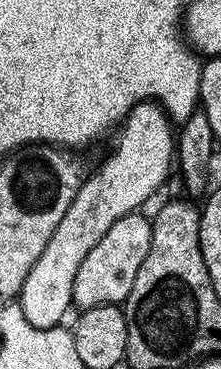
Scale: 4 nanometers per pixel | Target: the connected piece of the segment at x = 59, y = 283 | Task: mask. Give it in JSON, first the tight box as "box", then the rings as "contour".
{"box":[18,101,177,330],"contour":[[[159,101],[140,102],[132,107],[128,117],[122,123],[124,131],[112,150],[112,155],[92,175],[85,177],[66,216],[58,220],[50,244],[42,256],[30,268],[26,280],[18,295],[18,304],[30,320],[30,324],[41,330],[59,327],[67,312],[73,305],[72,285],[78,273],[79,265],[87,254],[110,231],[110,228],[127,214],[137,213],[143,202],[148,202],[160,190],[160,185],[168,178],[168,169],[174,166],[174,151],[177,139],[174,137],[174,123],[168,117],[167,110]]]}

